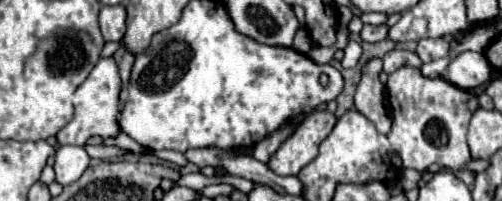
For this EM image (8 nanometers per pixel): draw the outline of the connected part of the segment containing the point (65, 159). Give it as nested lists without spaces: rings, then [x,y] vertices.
[[[61,145],[57,149],[55,155],[55,173],[57,173],[57,181],[61,185],[69,185],[73,181],[77,181],[83,171],[89,167],[91,157],[87,155],[85,147],[69,147],[69,145]]]

